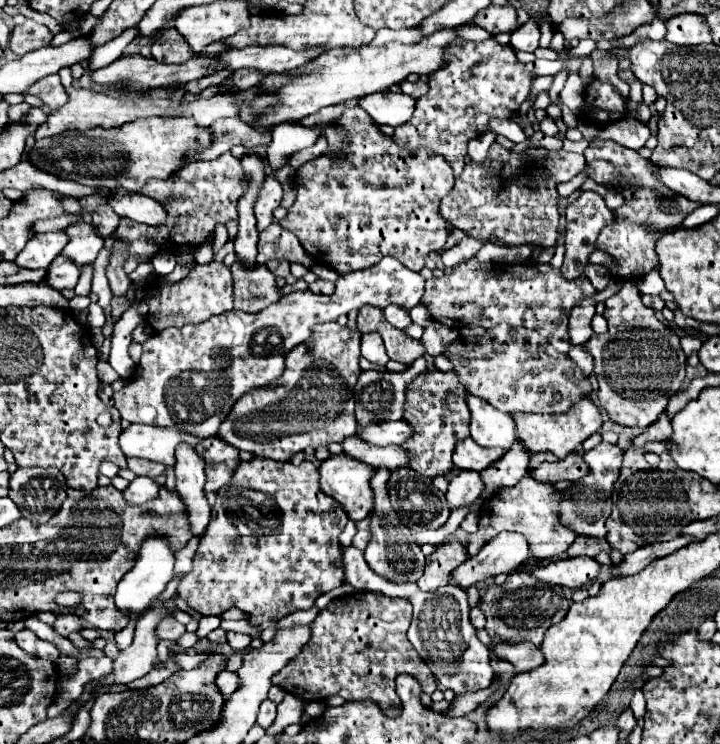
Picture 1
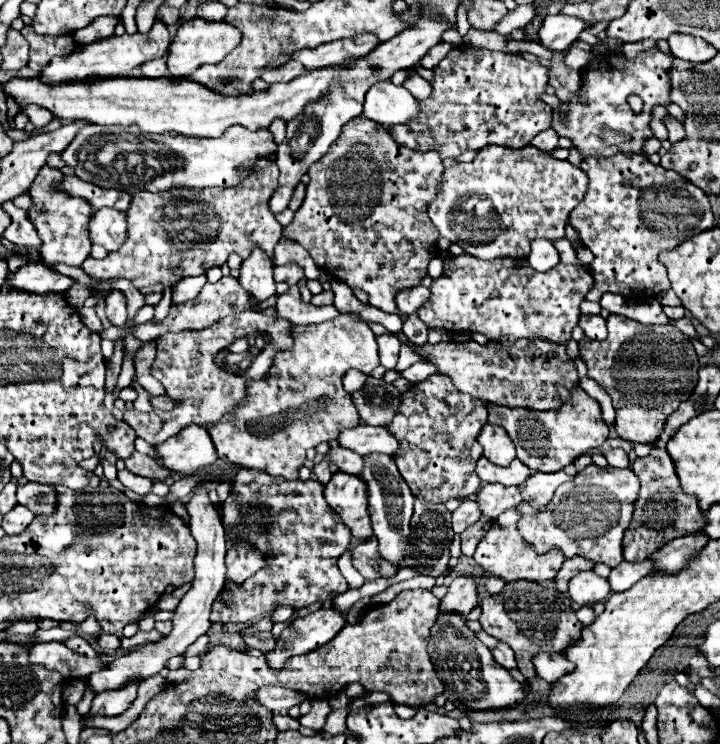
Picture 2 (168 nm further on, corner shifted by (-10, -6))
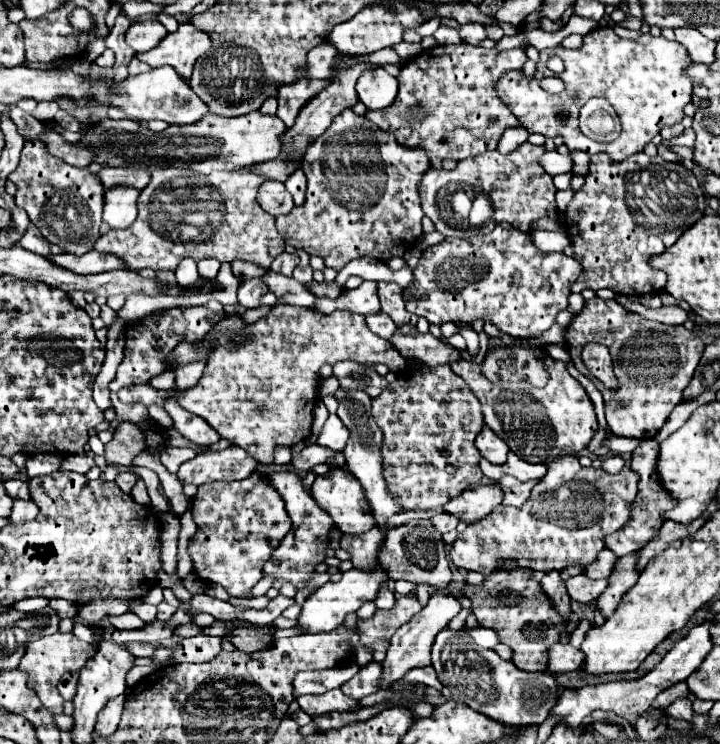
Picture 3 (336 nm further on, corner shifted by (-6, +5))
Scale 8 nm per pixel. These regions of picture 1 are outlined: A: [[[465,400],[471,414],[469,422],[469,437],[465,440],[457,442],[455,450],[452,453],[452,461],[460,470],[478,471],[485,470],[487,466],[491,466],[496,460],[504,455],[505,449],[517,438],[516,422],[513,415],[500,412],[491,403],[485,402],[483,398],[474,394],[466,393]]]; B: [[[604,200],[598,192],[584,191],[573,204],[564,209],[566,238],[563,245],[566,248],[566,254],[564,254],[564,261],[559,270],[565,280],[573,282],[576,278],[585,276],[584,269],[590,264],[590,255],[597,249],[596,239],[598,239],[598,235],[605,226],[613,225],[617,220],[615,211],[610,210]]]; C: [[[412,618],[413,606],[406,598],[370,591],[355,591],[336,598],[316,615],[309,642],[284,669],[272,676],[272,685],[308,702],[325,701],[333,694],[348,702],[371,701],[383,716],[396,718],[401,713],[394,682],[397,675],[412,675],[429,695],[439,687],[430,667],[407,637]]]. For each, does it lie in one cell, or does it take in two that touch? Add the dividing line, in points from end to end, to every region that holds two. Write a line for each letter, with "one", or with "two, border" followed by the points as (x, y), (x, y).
A: two, border (469, 437), (482, 446), (498, 446), (504, 449)
B: one
C: one

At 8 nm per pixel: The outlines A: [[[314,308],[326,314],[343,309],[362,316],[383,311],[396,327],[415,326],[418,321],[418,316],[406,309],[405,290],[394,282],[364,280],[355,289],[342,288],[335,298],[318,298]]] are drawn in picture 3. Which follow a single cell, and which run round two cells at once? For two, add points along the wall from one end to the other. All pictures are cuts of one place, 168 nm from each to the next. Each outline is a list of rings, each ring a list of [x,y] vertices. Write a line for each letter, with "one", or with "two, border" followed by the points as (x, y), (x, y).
A: two, border (377, 281), (376, 291), (381, 310)

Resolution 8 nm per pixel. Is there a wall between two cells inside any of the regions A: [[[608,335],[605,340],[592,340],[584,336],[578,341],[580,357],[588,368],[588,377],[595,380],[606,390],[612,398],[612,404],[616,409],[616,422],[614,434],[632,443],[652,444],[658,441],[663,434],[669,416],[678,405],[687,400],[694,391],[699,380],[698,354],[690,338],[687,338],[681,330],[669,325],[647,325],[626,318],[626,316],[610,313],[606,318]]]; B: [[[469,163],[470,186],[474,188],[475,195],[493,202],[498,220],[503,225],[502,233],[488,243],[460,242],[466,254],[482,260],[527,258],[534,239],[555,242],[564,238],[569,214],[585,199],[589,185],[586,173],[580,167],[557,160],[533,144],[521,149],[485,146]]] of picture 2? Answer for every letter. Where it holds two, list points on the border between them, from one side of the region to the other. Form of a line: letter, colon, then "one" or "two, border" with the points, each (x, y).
A: one
B: one

